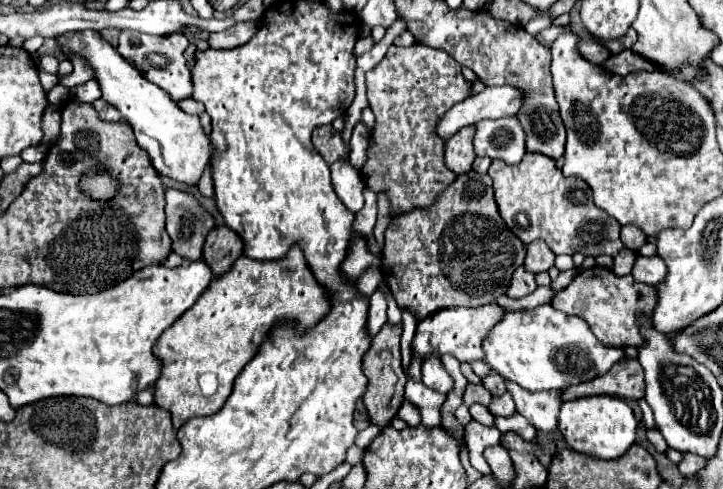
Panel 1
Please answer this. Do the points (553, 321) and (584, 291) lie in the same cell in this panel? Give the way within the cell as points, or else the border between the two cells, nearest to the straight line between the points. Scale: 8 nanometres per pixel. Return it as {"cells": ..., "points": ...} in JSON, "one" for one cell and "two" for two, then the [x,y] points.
{"cells":"two","points":[[551,302],[555,310],[571,316],[580,316],[585,320],[599,342],[607,346],[625,349]]}

